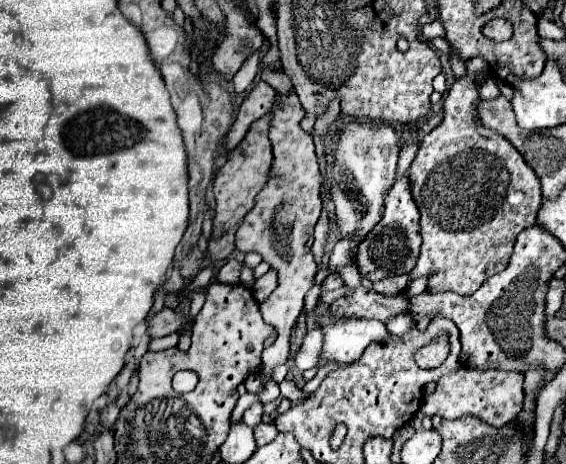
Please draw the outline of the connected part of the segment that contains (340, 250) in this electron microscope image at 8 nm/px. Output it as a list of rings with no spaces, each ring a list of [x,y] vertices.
[[[349,238],[340,240],[334,246],[332,254],[329,259],[329,272],[336,274],[337,267],[349,265],[351,262]]]

